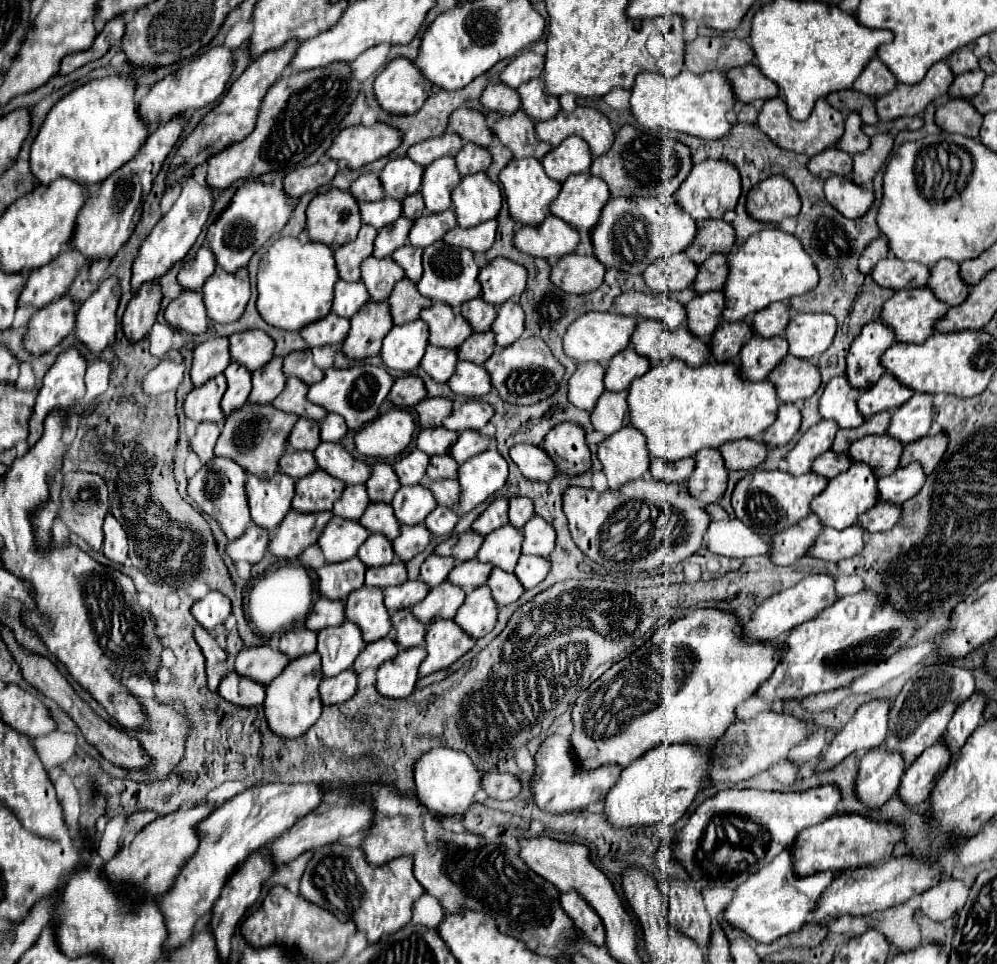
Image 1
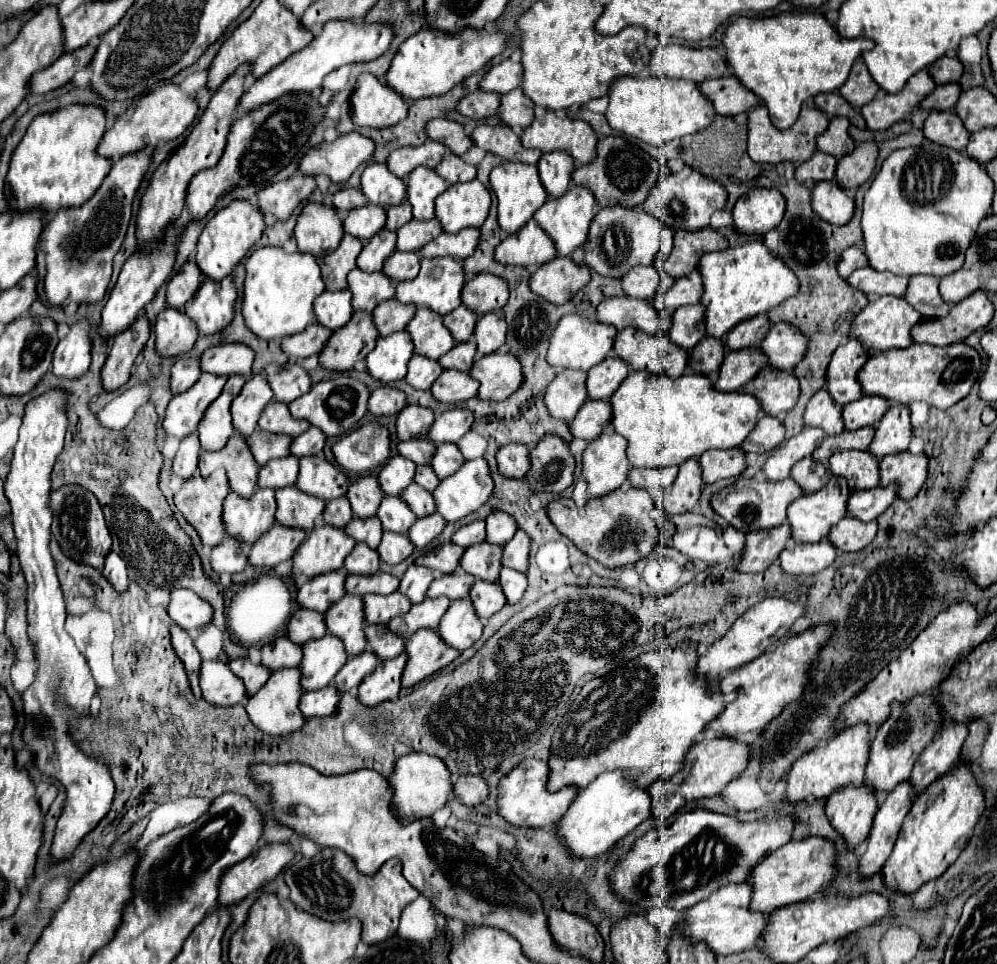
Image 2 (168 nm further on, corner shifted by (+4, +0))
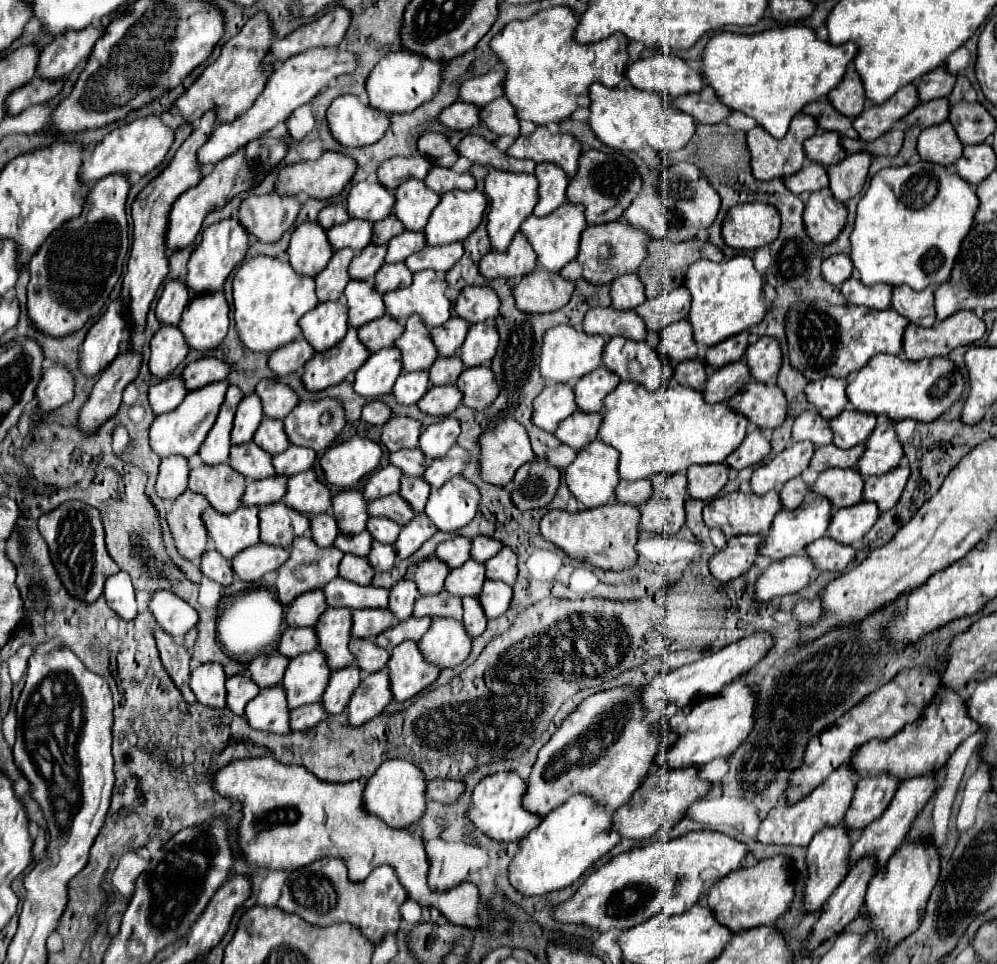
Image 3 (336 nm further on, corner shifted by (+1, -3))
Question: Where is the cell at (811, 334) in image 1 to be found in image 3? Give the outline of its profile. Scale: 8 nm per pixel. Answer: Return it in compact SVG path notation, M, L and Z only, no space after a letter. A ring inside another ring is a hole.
M762 336L746 348L746 366L750 368L750 376L762 384L774 384L780 362L782 352L774 338Z

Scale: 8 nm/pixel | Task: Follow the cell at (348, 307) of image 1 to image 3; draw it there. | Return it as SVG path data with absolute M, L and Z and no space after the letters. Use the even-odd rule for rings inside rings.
M320 302L314 310L306 312L298 324L302 328L302 338L314 348L314 352L326 352L348 332L346 304Z

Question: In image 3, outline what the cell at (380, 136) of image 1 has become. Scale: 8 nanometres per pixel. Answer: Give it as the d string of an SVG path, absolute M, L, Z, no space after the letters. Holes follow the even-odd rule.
M324 152L318 160L312 160L312 162L298 162L298 164L290 164L290 166L284 166L278 176L276 176L276 182L274 182L274 190L276 194L280 196L298 196L298 194L306 194L310 198L316 198L316 200L328 200L328 198L334 198L338 196L344 186L350 182L352 174L354 174L354 160L348 158L348 156L342 156L338 152Z

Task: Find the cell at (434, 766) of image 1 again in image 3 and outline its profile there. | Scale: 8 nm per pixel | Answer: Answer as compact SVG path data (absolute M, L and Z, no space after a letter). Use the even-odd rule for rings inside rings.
M386 760L374 776L368 778L362 794L362 806L384 820L390 828L408 828L412 822L420 820L426 806L426 780L420 768L406 760Z

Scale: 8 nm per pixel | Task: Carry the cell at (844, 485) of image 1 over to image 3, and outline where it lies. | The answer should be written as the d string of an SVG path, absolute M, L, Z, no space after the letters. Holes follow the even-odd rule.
M810 496L796 510L780 510L776 514L772 526L770 526L770 532L762 538L760 554L768 556L772 560L782 560L786 556L800 554L806 548L806 544L812 544L814 540L818 540L818 538L822 538L826 534L830 516L832 516L832 504L826 498L820 498L820 496Z

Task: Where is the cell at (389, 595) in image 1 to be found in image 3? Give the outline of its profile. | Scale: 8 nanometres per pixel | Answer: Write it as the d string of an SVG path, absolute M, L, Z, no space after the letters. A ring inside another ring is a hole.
M354 610L352 612L352 636L374 638L394 624L394 616L388 610Z

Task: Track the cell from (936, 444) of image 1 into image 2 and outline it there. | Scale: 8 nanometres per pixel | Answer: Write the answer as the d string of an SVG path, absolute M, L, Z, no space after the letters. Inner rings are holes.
M903 451L903 453L893 453L889 457L883 457L879 467L881 485L889 485L897 479L899 497L913 499L927 479L927 465L929 465L929 459L925 453L913 455L909 451Z

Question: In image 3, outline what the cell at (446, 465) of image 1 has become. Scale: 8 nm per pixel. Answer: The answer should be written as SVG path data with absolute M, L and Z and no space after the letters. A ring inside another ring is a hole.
M402 476L402 484L400 484L398 494L410 504L410 508L414 508L416 514L422 514L428 494L430 494L430 486L426 482L422 482L422 478Z

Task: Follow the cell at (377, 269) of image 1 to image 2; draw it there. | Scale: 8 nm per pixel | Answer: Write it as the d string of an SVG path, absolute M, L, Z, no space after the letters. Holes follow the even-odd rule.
M355 267L349 273L347 281L353 293L353 309L373 311L379 301L391 299L395 295L395 283L391 277L383 275L383 271L367 273Z

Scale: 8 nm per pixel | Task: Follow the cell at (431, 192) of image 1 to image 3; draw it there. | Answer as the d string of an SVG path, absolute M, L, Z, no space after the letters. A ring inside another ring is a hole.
M406 180L394 190L394 216L402 220L406 230L424 230L434 206L438 206L440 196L424 186L422 180Z

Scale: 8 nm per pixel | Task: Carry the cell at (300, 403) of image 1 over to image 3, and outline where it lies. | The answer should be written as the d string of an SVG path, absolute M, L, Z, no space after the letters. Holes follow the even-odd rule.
M270 418L262 420L260 428L254 434L254 442L262 450L270 452L270 456L276 456L276 454L284 452L290 446L290 442L286 438L286 432L282 428L282 420L270 420Z

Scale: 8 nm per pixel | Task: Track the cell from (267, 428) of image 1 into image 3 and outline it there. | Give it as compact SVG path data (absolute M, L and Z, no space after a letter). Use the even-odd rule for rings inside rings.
M202 464L198 468L192 468L188 476L188 490L206 496L208 504L222 514L230 514L240 508L244 488L246 480L228 464Z

